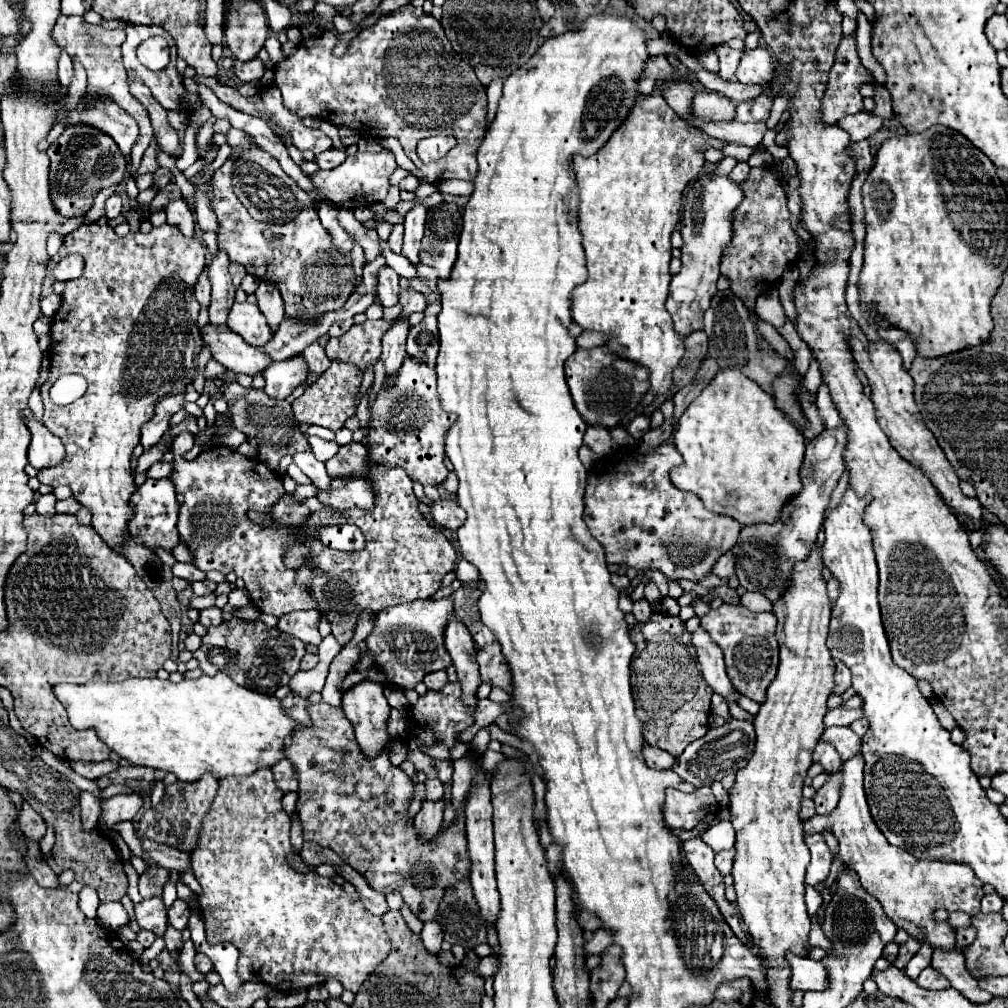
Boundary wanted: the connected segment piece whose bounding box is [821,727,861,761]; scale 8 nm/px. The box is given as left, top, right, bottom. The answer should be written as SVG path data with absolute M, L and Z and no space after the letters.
M827 727L823 731L821 739L831 743L839 751L843 761L845 761L845 757L851 757L853 753L857 753L859 747L861 747L859 737L849 727Z

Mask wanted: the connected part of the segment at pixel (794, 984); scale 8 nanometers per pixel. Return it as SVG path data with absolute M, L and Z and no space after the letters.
M793 953L785 955L789 967L791 967L791 989L825 989L825 967L821 961L813 961L809 957L799 957Z

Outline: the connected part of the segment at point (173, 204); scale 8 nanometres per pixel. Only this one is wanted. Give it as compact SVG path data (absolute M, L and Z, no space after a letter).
M183 199L169 201L169 205L165 207L165 213L167 213L167 223L179 227L179 231L185 237L195 235L195 217Z

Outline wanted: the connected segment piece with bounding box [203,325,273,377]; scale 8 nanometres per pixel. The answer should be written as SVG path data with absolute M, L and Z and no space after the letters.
M207 325L203 329L203 341L209 345L213 359L233 373L245 373L253 377L263 373L273 363L273 359L261 347L247 345L229 329L213 329Z

